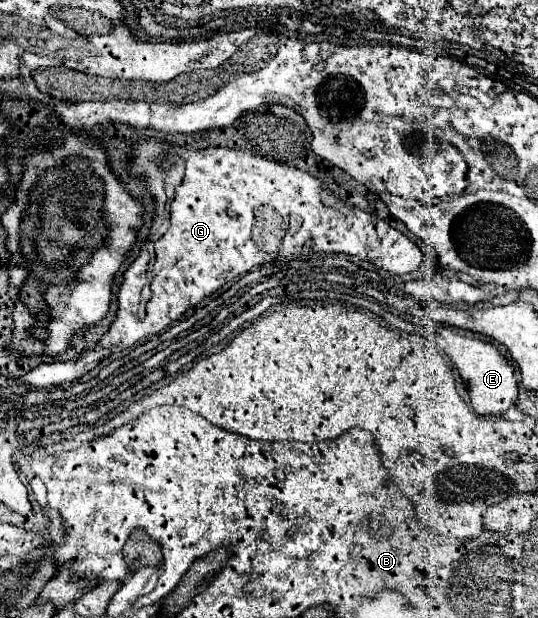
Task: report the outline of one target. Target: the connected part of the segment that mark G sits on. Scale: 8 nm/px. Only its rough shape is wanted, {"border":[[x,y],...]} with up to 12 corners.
{"border":[[155,138],[130,172],[157,200],[79,380],[279,258],[417,272],[419,246],[299,168]]}

